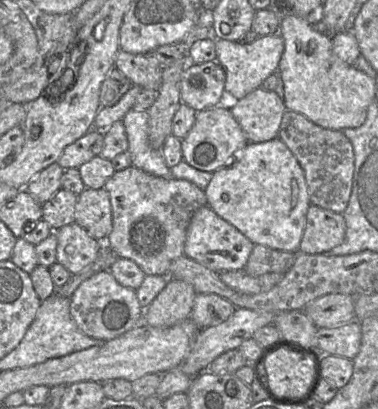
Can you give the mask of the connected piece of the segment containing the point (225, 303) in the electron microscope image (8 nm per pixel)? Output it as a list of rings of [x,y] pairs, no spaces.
[[[197,293],[190,318],[204,329],[223,323],[235,310],[234,304],[217,294]]]

